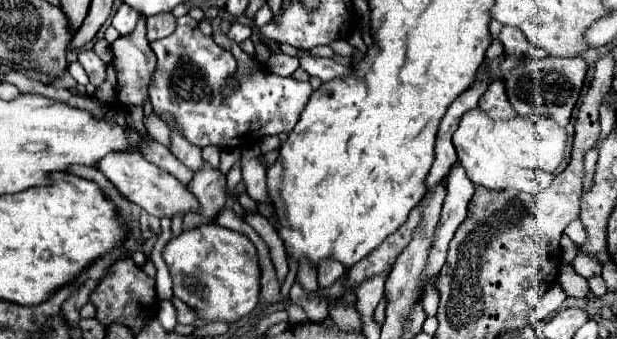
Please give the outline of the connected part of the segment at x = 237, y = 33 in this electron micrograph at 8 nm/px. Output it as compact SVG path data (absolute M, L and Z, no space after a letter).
M231 22L229 30L227 30L227 38L233 40L233 42L237 42L237 44L241 44L243 40L247 40L251 36L251 32L253 32L251 26L239 24L239 22Z

